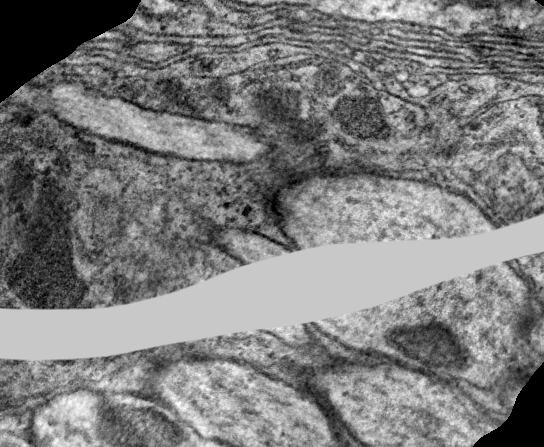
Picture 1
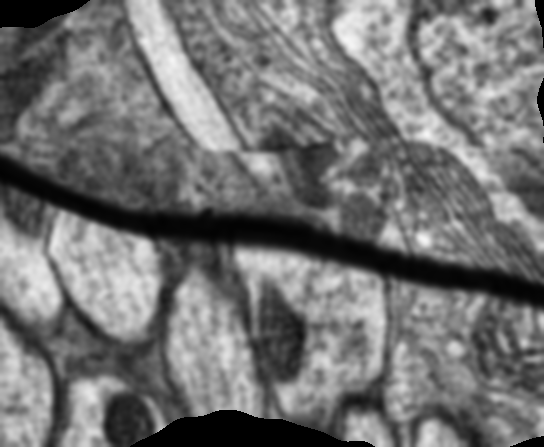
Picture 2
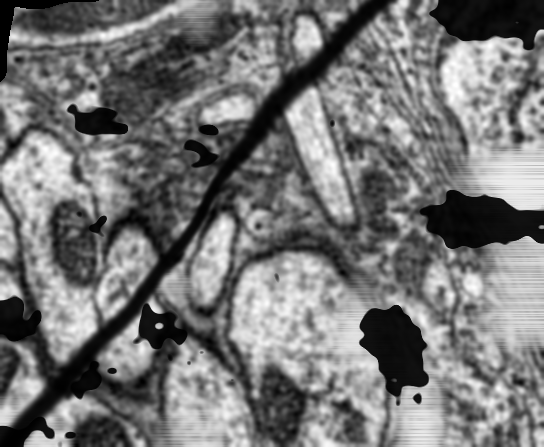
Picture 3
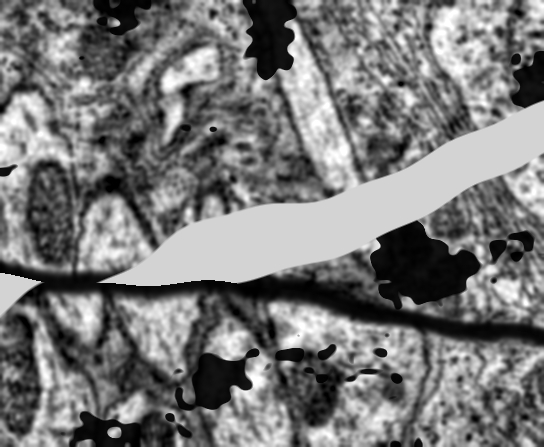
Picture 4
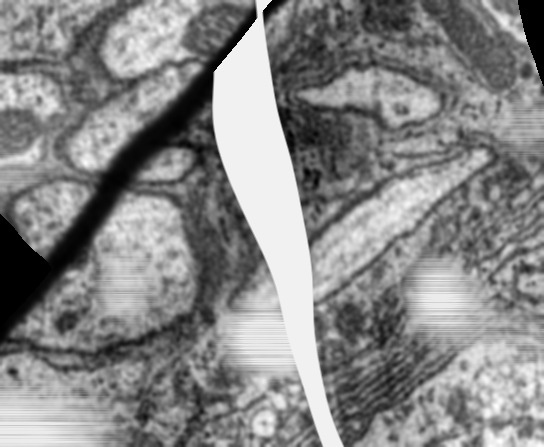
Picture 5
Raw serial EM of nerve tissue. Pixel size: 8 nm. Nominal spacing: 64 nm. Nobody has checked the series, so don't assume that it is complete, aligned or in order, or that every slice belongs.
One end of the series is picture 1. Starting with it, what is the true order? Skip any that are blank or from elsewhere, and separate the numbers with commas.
1, 2, 3, 4, 5

